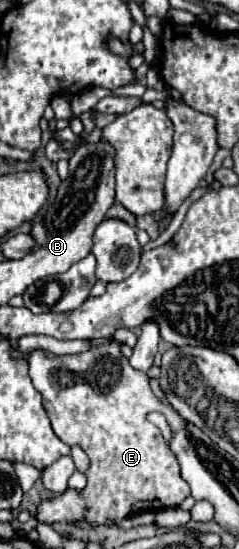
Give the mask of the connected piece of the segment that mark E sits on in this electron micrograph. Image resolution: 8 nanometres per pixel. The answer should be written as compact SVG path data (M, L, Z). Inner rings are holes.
M114 337L90 339L90 349L76 355L54 355L44 349L34 349L28 355L28 365L30 365L30 377L34 381L34 387L40 389L44 397L44 409L52 421L54 433L66 445L80 445L92 461L86 473L88 487L84 491L68 489L64 495L40 503L36 513L36 519L40 523L86 519L96 525L110 525L116 519L140 511L160 511L166 507L178 507L190 495L190 487L180 477L178 459L166 445L158 427L152 425L146 419L146 415L150 411L164 413L170 425L174 427L174 431L184 427L186 421L172 407L160 403L154 397L148 385L148 375L130 365L130 361L120 351L120 343Z

